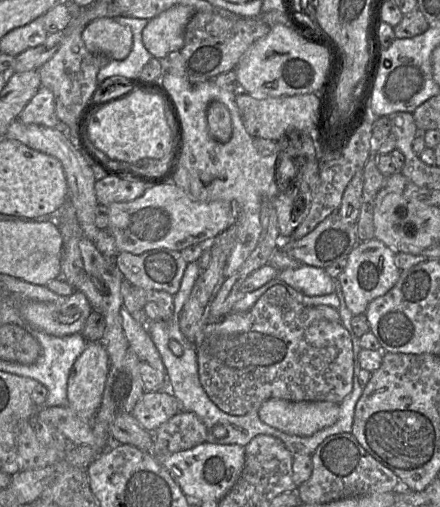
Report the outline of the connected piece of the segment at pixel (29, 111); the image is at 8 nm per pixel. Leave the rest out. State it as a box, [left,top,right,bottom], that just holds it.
[18,86,60,128]

